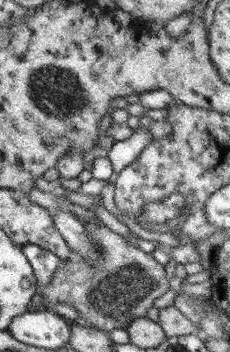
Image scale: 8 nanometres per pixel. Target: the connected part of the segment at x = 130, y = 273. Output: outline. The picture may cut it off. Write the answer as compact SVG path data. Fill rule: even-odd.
M89 221L84 226L89 238L99 246L101 259L91 266L83 259L64 259L63 267L55 270L49 284L40 288L41 298L45 304L61 303L74 308L78 322L99 331L108 333L114 328L125 330L134 319L145 317L147 308L152 308L154 300L169 289L164 266L101 222Z

